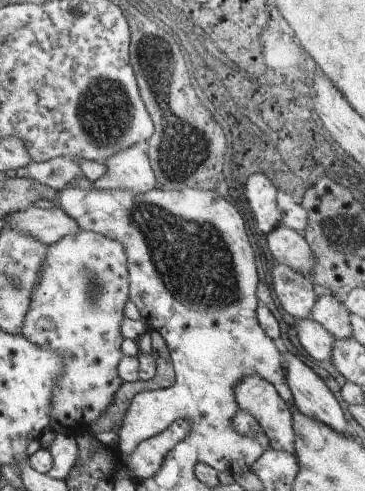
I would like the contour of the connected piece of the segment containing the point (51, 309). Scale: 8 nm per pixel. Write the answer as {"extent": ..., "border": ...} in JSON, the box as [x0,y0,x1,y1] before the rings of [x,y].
{"extent":[21,230,129,434],"border":[[[81,230],[49,245],[21,335],[41,348],[58,352],[64,359],[64,373],[52,398],[49,425],[57,434],[66,434],[69,428],[81,429],[82,420],[88,430],[89,425],[105,412],[122,385],[118,375],[118,366],[124,357],[121,351],[124,341],[121,327],[125,319],[124,308],[129,300],[128,258],[120,242],[90,230]]]}

